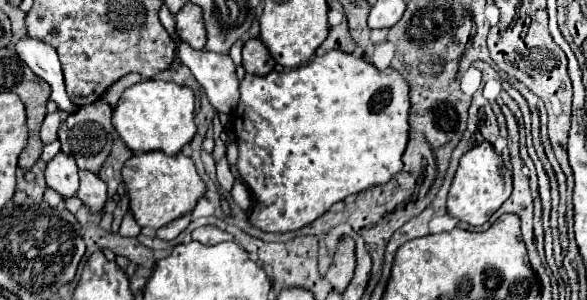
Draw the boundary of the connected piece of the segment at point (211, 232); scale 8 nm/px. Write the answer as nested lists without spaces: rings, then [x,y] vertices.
[[[200,227],[200,229],[194,229],[192,231],[192,239],[194,241],[200,241],[204,245],[216,245],[216,243],[222,243],[222,241],[232,241],[234,237],[218,227]]]

